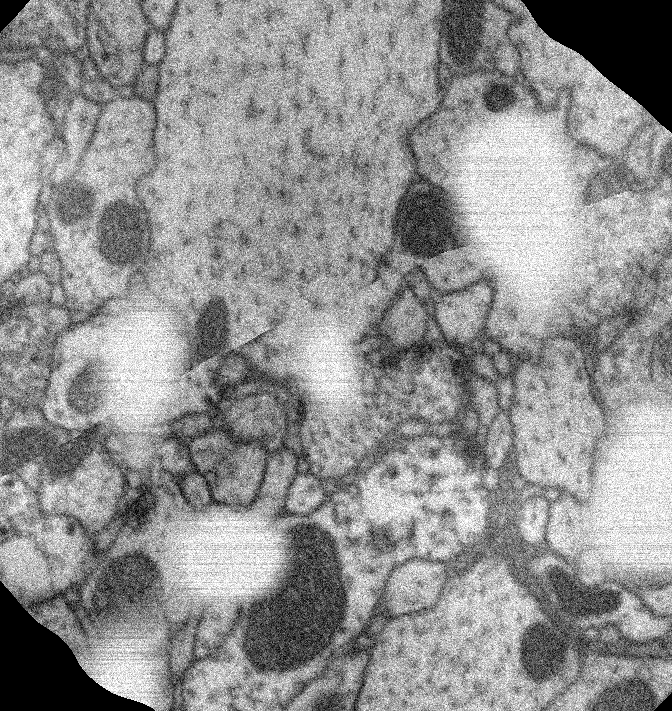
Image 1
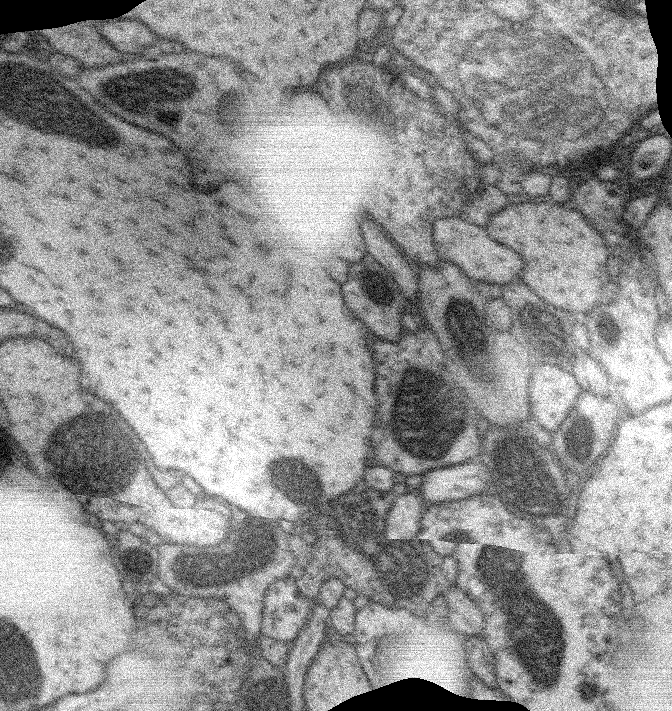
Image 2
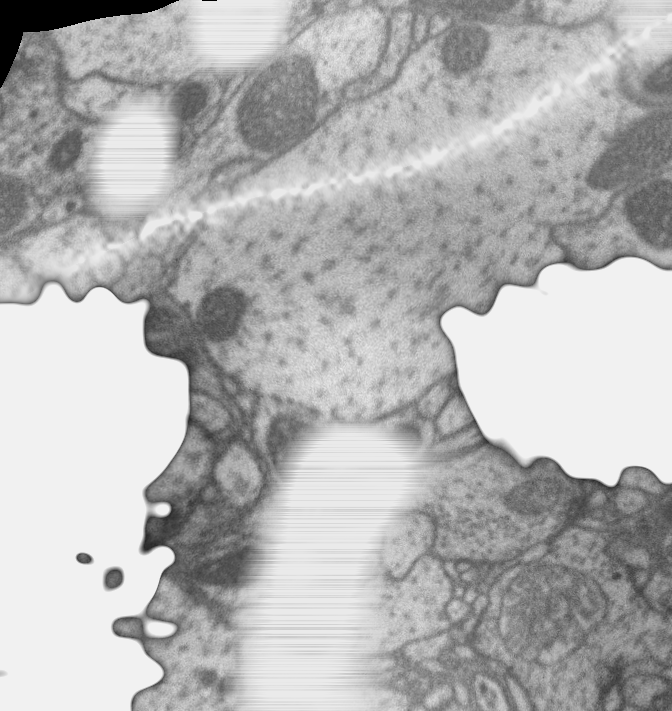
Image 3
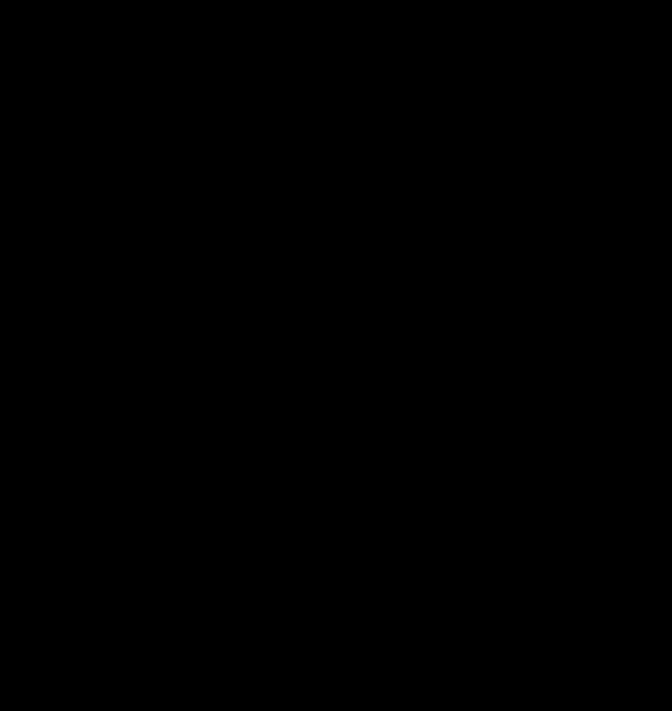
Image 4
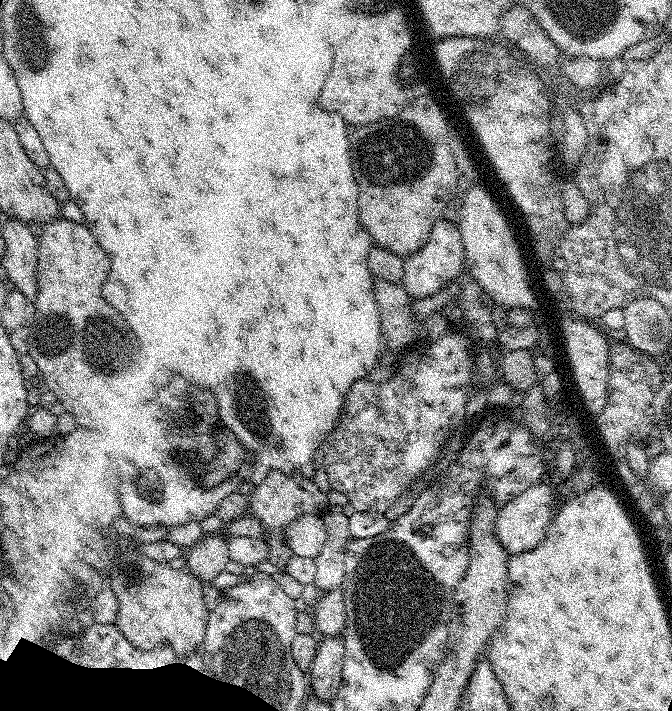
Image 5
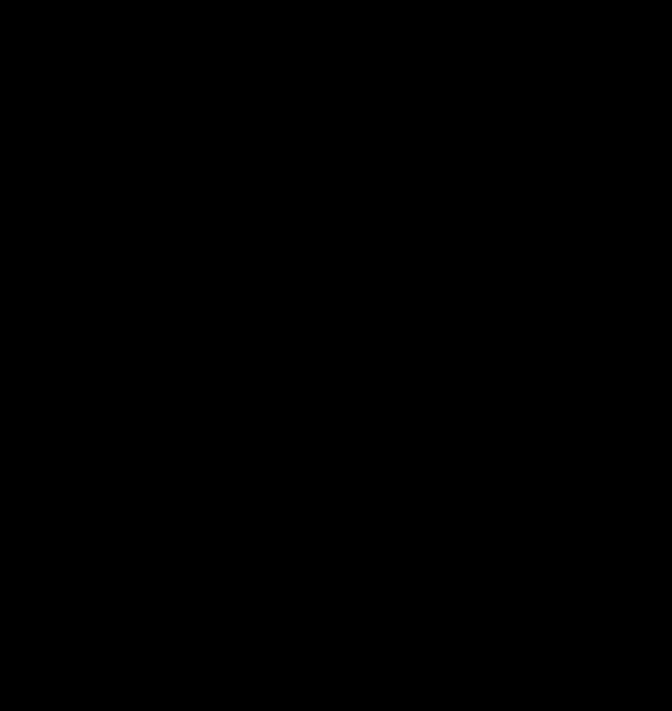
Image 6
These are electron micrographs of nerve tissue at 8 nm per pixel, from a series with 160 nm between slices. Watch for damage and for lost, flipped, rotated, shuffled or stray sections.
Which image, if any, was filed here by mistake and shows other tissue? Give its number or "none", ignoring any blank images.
none

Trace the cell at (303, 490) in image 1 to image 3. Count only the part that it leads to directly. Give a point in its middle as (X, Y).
(238, 473)

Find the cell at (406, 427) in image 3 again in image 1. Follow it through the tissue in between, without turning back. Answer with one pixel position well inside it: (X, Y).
(406, 324)

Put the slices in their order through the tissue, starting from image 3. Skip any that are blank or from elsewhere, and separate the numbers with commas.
3, 2, 5, 1

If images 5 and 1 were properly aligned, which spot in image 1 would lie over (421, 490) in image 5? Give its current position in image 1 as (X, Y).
(371, 487)

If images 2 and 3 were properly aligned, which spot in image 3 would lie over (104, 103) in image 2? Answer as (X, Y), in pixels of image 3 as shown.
(650, 189)

